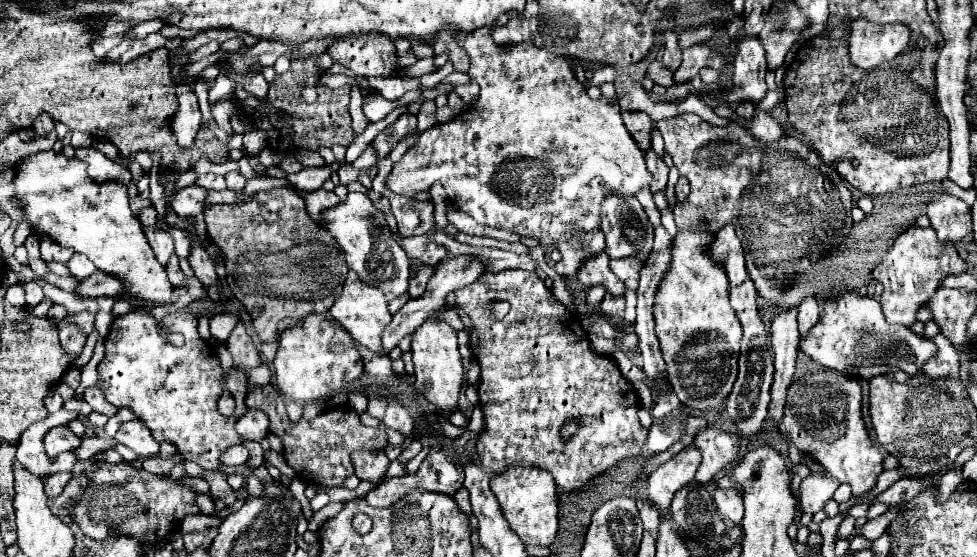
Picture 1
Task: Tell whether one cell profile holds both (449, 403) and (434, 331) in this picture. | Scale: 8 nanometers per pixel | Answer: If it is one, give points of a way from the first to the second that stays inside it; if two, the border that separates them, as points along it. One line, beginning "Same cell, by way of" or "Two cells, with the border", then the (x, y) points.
Same cell, by way of (438, 367)

